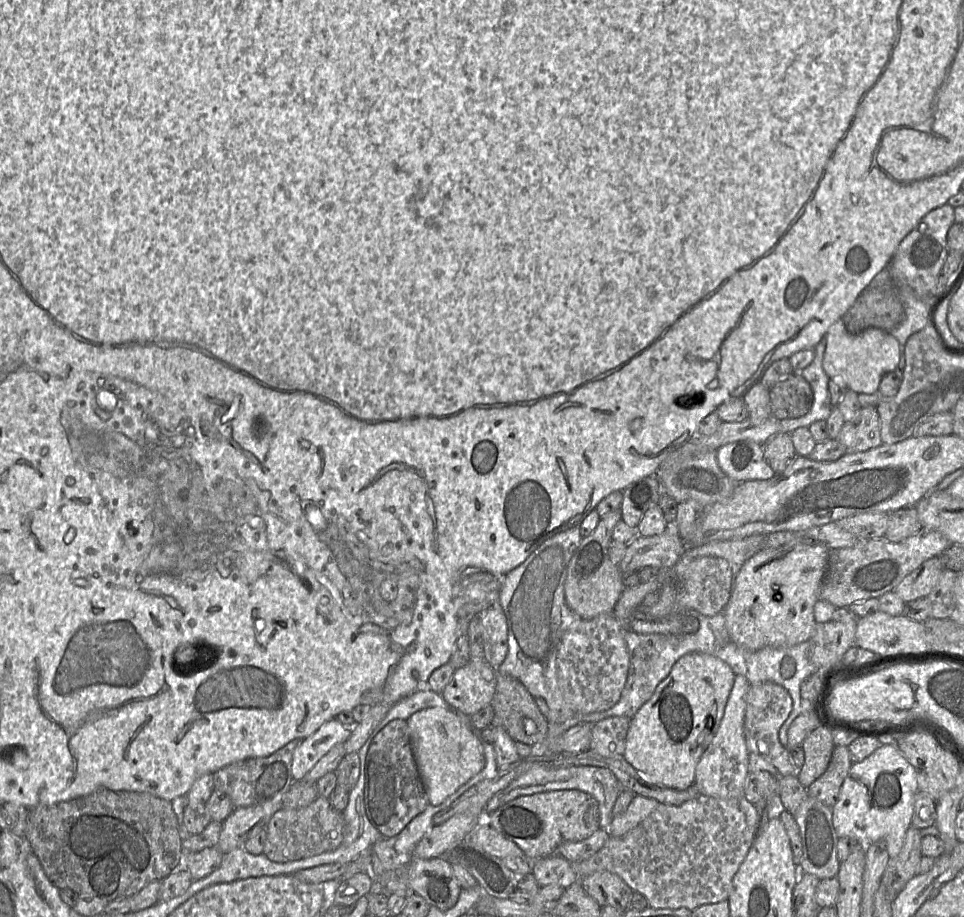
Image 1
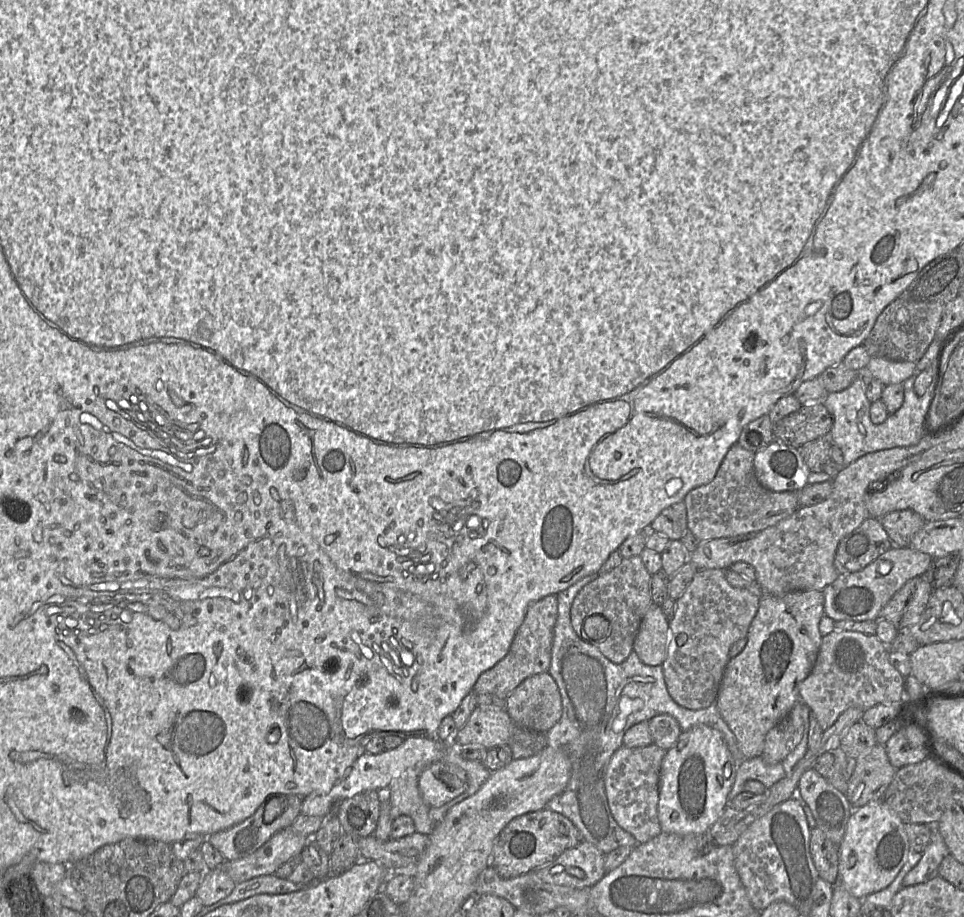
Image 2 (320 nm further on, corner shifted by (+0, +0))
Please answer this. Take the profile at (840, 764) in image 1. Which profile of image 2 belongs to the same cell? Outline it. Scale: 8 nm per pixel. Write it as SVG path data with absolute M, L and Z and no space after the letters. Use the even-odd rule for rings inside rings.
M882 744L862 752L856 759L856 768L848 781L845 794L851 808L857 809L869 802L884 800L897 770L890 763Z

